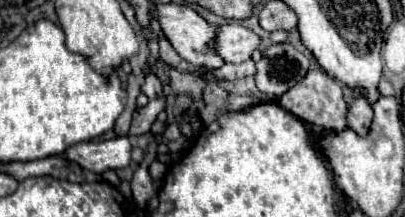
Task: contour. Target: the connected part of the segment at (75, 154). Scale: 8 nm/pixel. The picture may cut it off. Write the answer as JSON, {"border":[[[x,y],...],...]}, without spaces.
{"border":[[[116,137],[100,143],[76,143],[64,151],[62,157],[94,173],[102,173],[106,169],[122,169],[130,163],[130,139]]]}

